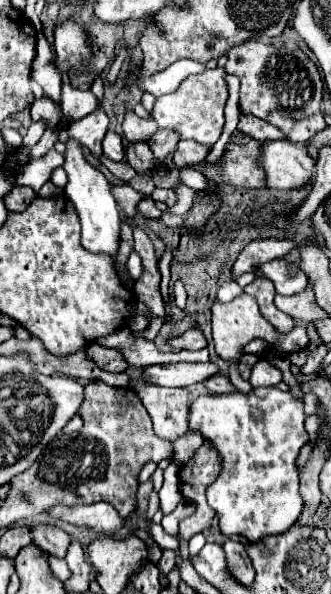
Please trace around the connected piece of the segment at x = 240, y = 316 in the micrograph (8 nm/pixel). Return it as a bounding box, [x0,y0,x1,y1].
[212,294,308,360]

